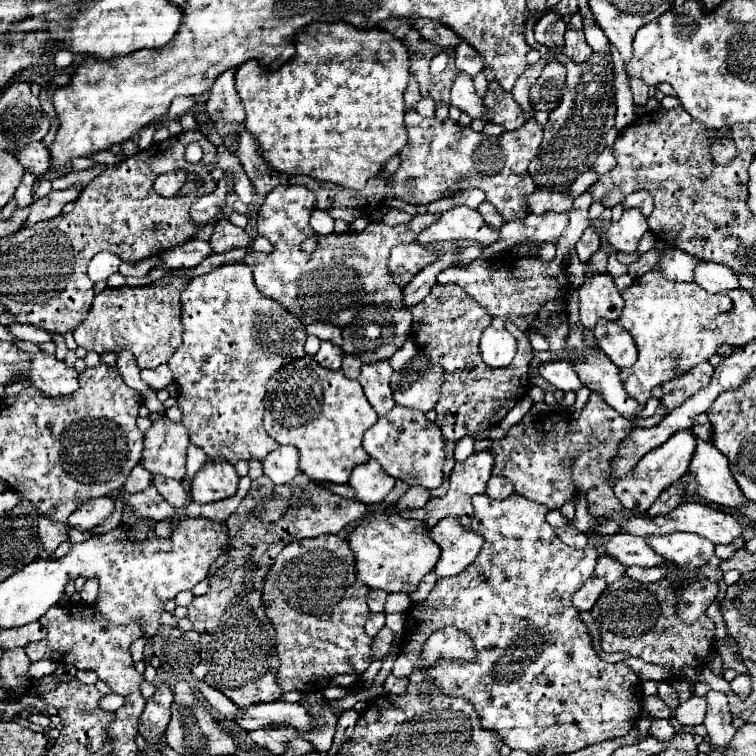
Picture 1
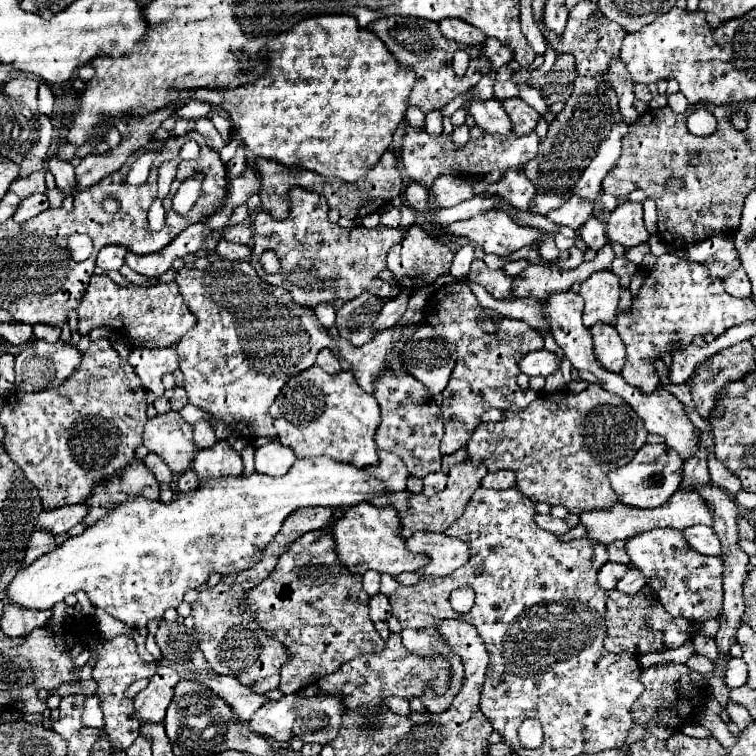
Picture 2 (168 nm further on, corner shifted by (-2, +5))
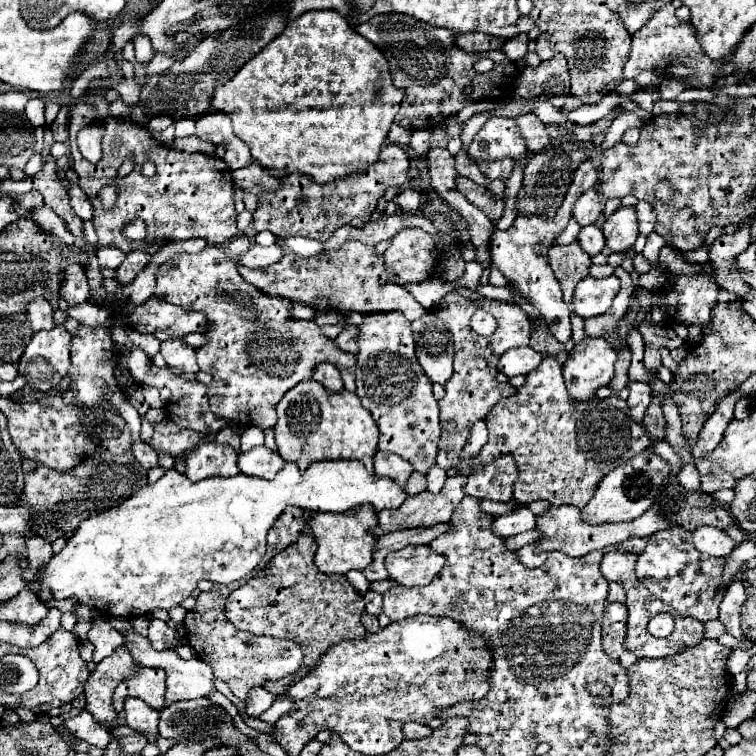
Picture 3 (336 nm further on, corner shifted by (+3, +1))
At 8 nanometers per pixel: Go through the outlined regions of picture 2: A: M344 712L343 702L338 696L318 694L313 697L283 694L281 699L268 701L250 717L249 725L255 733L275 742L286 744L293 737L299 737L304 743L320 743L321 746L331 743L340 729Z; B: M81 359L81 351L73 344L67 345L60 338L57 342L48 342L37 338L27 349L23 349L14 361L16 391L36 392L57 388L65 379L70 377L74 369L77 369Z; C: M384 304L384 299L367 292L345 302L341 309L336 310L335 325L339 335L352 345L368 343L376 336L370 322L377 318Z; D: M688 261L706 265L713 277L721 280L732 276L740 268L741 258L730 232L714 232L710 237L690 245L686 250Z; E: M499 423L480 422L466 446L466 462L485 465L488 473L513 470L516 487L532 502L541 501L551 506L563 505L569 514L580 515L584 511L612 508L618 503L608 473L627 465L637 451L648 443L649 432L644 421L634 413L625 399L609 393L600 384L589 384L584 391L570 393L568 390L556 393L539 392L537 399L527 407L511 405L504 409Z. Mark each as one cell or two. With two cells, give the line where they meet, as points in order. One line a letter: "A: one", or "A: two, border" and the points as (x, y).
A: one
B: one
C: one
D: one
E: one

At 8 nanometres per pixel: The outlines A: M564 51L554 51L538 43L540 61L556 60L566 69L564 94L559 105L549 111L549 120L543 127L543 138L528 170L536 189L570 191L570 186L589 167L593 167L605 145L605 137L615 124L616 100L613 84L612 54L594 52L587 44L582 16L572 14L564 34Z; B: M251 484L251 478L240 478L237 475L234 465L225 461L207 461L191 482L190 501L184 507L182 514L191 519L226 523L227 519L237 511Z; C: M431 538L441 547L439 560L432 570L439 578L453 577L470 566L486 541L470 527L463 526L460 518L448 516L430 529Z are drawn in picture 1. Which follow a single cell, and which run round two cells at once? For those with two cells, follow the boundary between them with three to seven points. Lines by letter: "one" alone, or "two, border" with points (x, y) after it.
A: two, border (592, 51), (585, 59), (579, 62), (574, 61), (563, 53)
B: two, border (240, 478), (236, 491), (229, 497), (209, 503), (198, 503), (190, 499)
C: one

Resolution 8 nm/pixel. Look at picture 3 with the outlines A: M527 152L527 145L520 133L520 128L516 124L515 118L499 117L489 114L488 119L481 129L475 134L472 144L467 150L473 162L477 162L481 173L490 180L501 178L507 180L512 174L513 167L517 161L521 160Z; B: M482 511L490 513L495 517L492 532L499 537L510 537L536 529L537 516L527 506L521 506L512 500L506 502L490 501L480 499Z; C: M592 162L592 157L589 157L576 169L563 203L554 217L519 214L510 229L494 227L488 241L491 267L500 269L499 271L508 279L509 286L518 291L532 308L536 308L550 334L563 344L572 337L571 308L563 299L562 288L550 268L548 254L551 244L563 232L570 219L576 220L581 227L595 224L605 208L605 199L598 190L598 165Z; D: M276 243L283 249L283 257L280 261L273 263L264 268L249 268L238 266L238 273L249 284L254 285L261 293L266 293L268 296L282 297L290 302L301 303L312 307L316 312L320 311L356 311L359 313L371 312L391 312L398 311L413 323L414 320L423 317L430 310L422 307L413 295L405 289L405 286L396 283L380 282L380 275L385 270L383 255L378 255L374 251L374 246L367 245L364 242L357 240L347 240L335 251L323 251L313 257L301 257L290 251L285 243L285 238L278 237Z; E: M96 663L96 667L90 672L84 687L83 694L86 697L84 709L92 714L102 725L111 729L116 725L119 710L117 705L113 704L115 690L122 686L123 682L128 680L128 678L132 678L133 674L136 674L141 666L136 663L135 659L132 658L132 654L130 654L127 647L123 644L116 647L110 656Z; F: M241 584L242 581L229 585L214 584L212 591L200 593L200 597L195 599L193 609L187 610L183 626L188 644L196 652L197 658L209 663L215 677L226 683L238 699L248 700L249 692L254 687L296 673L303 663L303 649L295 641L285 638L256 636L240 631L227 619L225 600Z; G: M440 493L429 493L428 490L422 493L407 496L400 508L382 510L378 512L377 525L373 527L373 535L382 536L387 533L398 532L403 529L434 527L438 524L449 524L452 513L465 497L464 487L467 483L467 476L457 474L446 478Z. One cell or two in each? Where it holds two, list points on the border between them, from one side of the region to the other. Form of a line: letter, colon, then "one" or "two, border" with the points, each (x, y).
A: two, border (477, 162), (481, 159), (498, 160), (505, 158), (513, 159), (516, 162)
B: two, border (522, 506), (508, 512), (495, 517)
C: two, border (597, 187), (588, 188), (575, 201), (571, 209), (571, 218)
D: one
E: one
F: one
G: one

